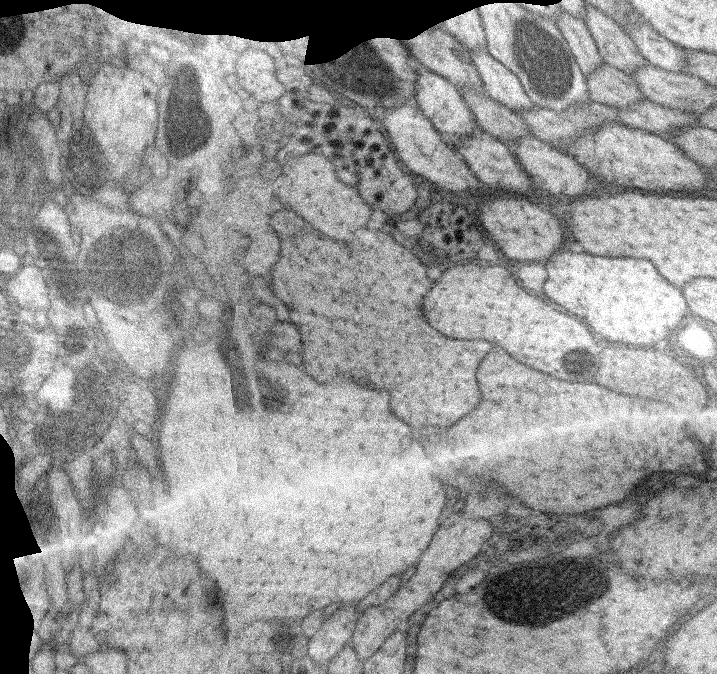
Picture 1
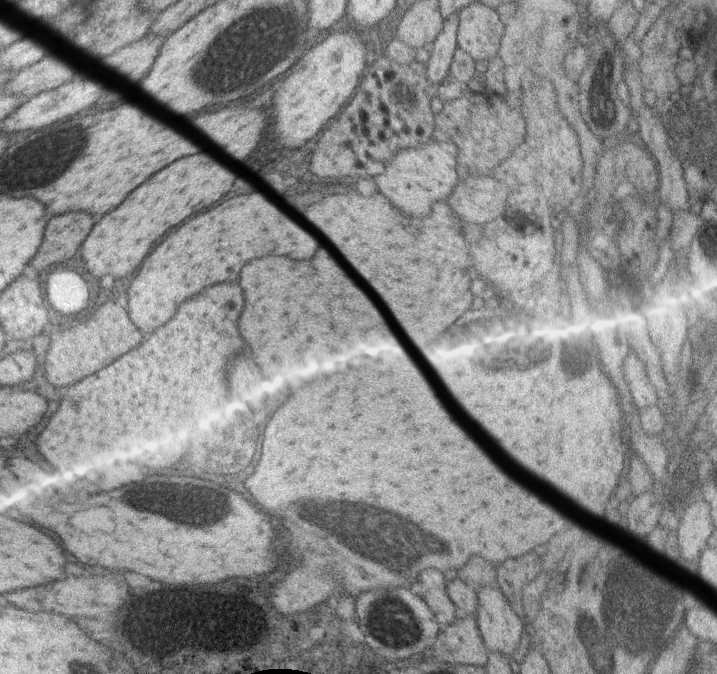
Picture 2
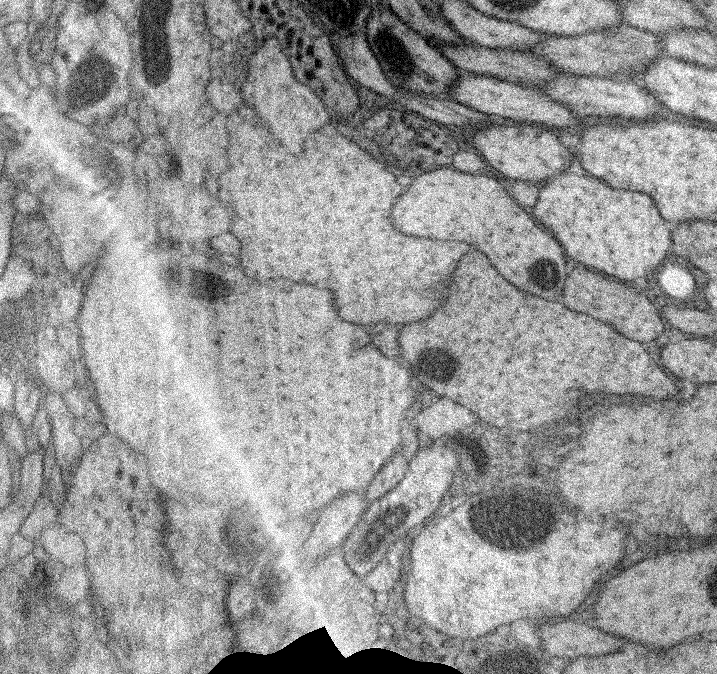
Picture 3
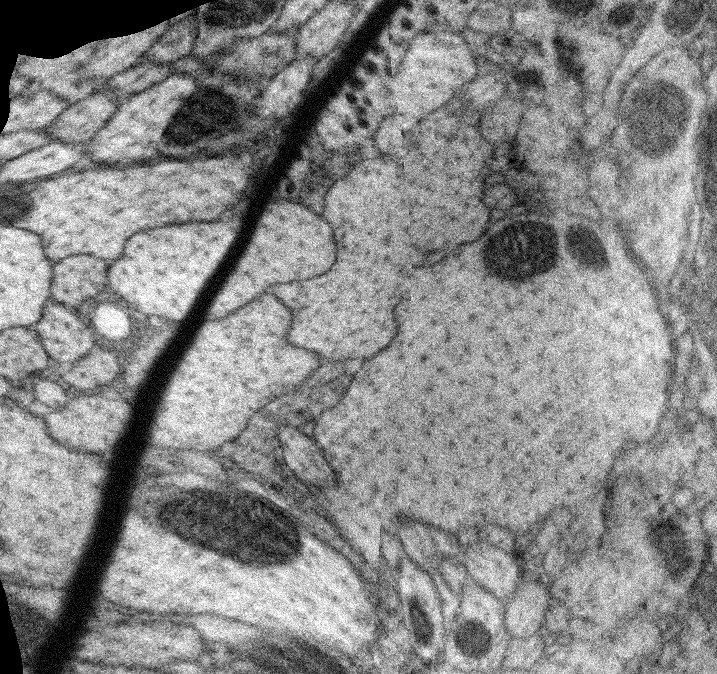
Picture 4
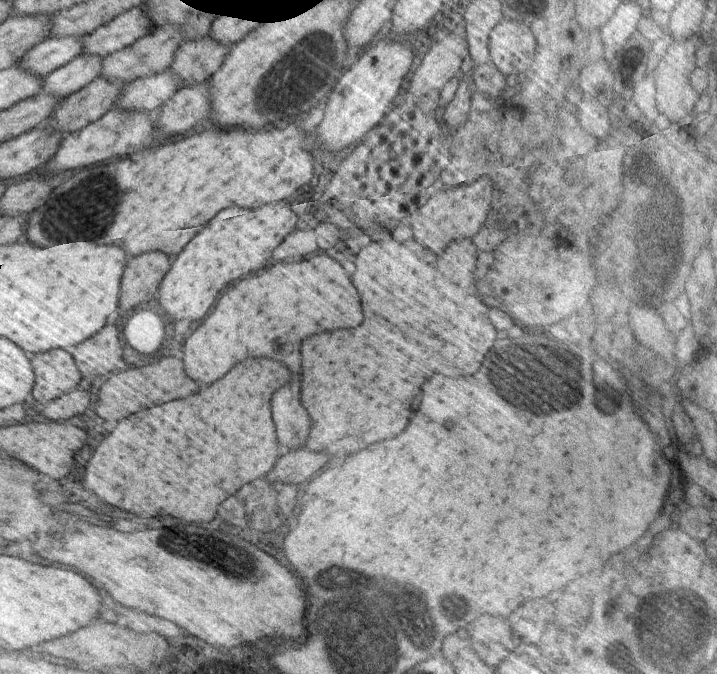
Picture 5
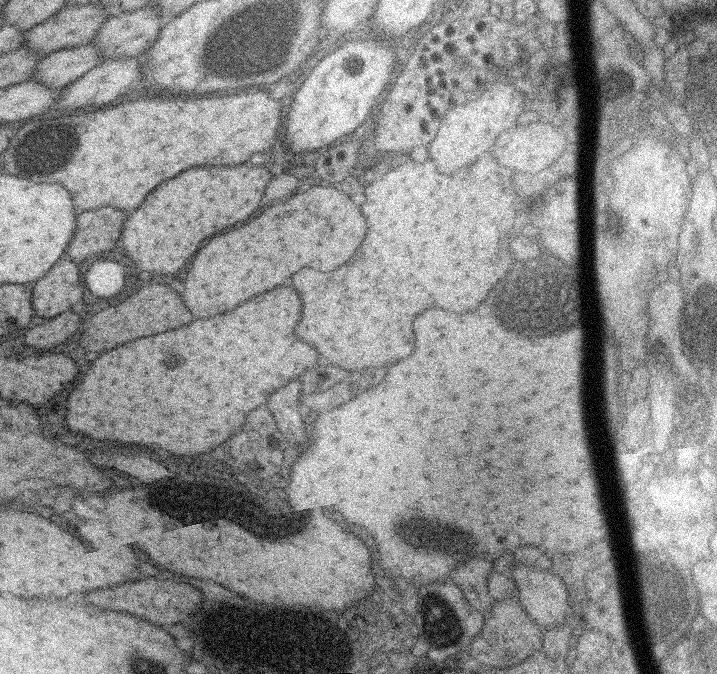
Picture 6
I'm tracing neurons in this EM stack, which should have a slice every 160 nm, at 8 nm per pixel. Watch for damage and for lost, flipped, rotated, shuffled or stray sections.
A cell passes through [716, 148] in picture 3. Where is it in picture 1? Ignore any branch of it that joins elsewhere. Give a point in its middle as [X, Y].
[686, 237]

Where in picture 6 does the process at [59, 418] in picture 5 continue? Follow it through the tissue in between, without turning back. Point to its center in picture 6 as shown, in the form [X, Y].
[54, 332]

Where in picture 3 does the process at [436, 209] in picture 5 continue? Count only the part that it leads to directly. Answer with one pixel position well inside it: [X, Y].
[290, 110]

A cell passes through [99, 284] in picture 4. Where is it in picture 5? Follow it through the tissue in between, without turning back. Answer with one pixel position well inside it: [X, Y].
[139, 281]

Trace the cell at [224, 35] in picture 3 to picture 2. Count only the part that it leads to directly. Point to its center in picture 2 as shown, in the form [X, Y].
[478, 27]

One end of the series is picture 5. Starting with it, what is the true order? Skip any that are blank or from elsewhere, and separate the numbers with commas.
5, 2, 6, 4, 1, 3

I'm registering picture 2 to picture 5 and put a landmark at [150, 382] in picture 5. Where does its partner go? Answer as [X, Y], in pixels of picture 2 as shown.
[86, 338]

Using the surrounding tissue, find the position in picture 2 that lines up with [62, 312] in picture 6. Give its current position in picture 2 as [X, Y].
[28, 343]

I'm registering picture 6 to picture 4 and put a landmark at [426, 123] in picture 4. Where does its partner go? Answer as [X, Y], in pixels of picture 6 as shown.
[480, 156]

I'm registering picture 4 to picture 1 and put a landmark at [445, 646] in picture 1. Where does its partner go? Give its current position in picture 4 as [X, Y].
[358, 605]

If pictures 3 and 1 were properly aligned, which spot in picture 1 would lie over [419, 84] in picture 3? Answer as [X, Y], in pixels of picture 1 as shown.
[469, 172]

